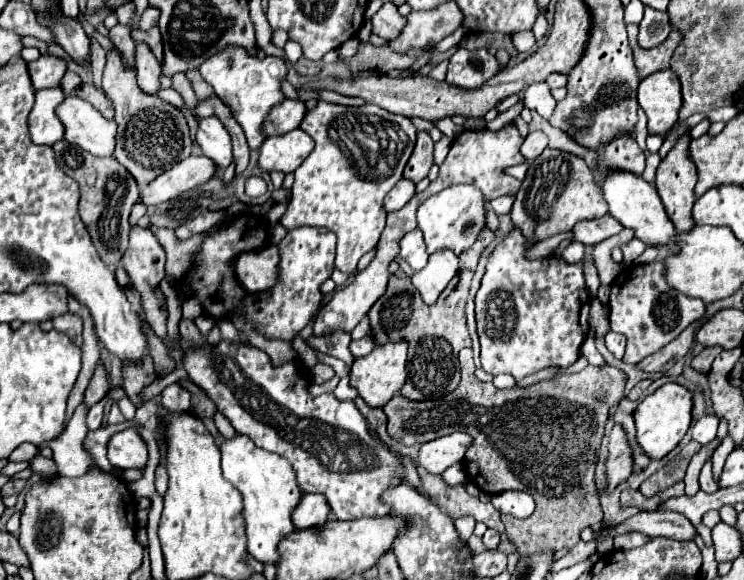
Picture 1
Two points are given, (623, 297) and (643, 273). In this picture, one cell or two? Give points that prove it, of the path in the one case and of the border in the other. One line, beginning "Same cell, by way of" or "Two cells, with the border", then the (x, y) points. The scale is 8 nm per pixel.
Same cell, by way of (632, 282)

